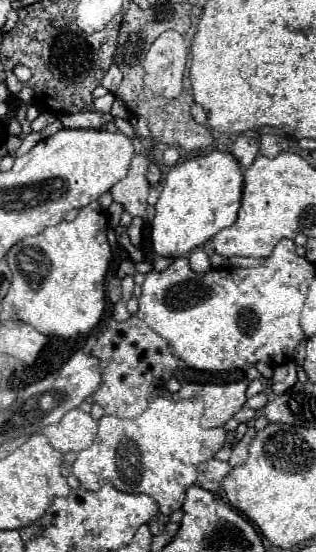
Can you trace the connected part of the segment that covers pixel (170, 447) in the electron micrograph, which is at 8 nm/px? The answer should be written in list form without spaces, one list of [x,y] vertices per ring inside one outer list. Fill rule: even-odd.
[[[157,397],[145,409],[145,413],[135,419],[103,415],[99,419],[99,433],[97,433],[93,445],[77,455],[77,461],[73,463],[73,475],[89,491],[97,491],[103,485],[113,485],[115,489],[119,489],[123,493],[145,493],[159,503],[159,509],[163,515],[171,515],[173,511],[177,511],[183,505],[185,491],[197,481],[199,463],[213,457],[225,445],[225,431],[221,427],[203,429],[199,425],[201,415],[203,415],[201,401],[197,401],[197,399],[173,401],[167,397]]]

